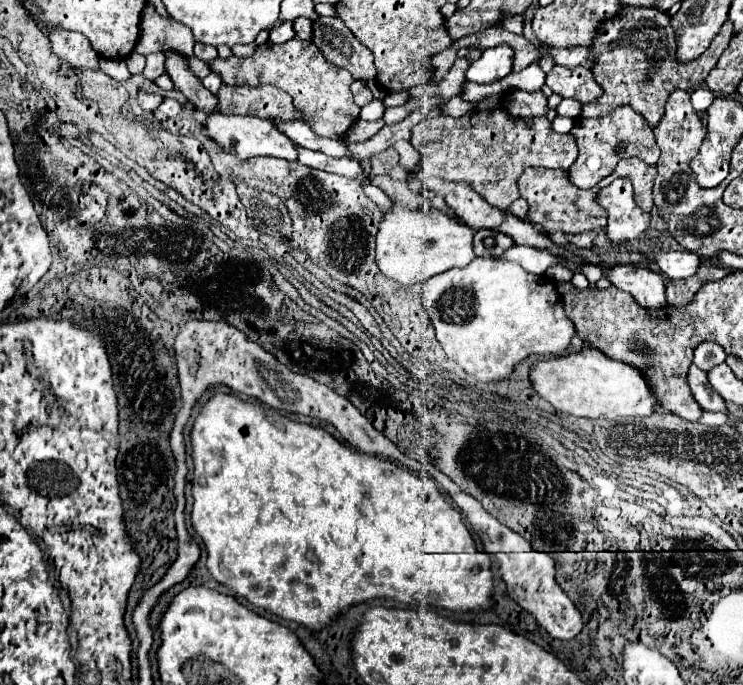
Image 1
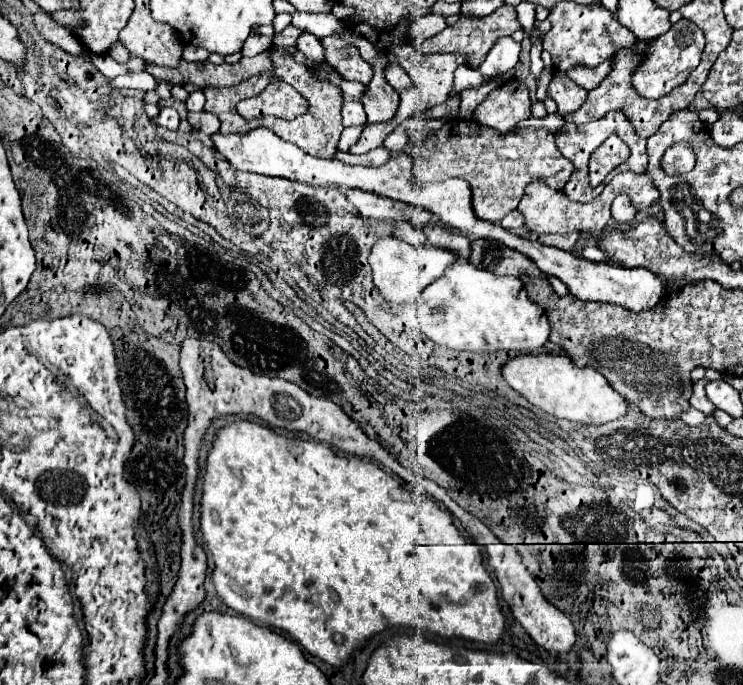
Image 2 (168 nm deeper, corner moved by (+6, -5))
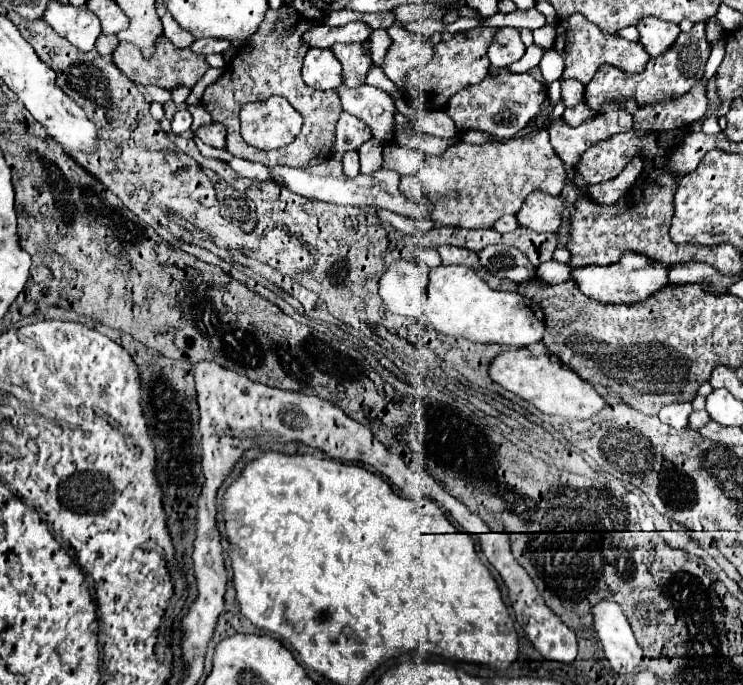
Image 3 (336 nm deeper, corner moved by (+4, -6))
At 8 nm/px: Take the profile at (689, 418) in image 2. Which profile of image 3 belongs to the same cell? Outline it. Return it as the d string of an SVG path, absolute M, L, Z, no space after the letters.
M680 402L680 404L672 404L672 406L664 406L658 414L658 418L664 424L670 424L674 428L686 428L688 426L688 418L692 414L692 404L690 402Z

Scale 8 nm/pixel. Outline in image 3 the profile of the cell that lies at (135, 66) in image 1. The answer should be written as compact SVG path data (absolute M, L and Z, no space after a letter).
M100 34L96 40L96 50L98 50L98 54L102 54L102 58L112 58L116 46L118 46L118 38L114 34L112 36Z

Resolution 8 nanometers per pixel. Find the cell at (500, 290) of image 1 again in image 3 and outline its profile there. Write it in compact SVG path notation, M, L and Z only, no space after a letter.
M438 266L430 270L426 318L444 336L466 338L470 342L504 344L524 348L544 336L544 314L542 308L516 292L492 290L472 268L466 266Z

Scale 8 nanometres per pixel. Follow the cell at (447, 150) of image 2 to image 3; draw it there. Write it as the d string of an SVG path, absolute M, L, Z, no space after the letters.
M536 130L504 144L458 142L440 156L426 156L418 174L402 176L400 190L416 202L438 200L432 220L442 226L492 228L504 214L516 214L532 190L558 196L566 184L566 168L554 152L548 132Z

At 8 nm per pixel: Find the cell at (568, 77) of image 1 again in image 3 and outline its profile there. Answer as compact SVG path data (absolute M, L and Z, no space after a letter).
M560 80L562 82L562 102L566 108L574 108L584 100L584 84L574 82L574 80Z

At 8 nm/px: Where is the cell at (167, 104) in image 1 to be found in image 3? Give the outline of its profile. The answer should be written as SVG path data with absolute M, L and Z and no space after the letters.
M178 110L172 118L172 132L182 134L192 126L192 114L188 110Z

